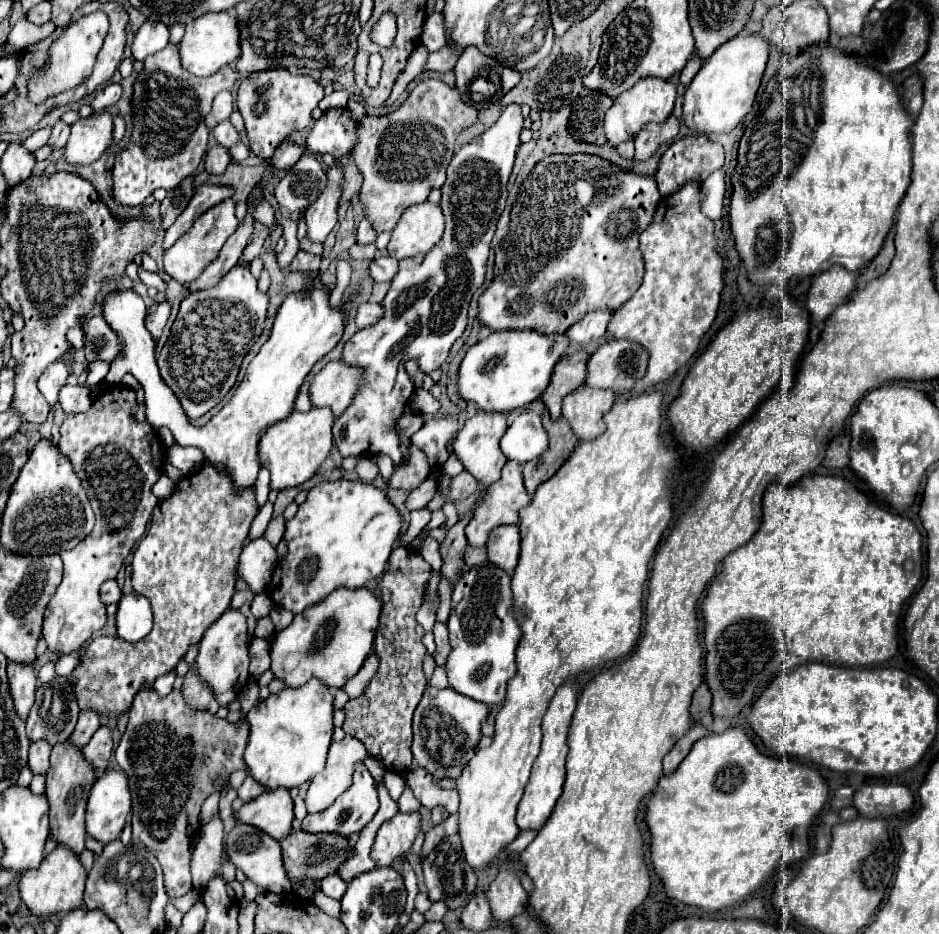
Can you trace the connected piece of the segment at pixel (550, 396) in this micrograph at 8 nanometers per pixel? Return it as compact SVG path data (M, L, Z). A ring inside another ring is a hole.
M580 349L572 355L564 355L556 363L556 369L552 373L552 381L542 395L542 399L546 403L546 411L552 415L552 419L558 419L562 415L562 399L568 393L572 393L578 385L584 383L588 357L590 357L590 353Z

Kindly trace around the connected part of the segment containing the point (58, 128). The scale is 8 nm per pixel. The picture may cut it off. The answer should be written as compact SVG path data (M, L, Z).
M58 120L52 129L52 141L48 141L48 143L50 143L54 149L62 149L62 147L66 145L68 133L70 133L70 127L62 120Z

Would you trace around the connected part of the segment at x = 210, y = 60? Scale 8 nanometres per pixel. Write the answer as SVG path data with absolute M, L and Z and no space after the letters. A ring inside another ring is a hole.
M232 11L206 13L204 17L198 17L196 21L188 23L178 49L180 49L180 61L182 61L184 69L196 77L208 77L208 75L216 73L220 67L232 65L240 55L238 23L236 23L234 13Z

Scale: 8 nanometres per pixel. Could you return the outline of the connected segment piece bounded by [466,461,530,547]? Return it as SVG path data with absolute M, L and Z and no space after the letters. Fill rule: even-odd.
M508 461L502 469L502 477L492 483L486 491L484 501L478 505L472 521L466 527L466 537L470 547L482 547L486 545L486 539L494 527L500 525L516 525L518 523L518 511L530 503L530 495L526 493L524 481L522 481L522 467L516 461Z

